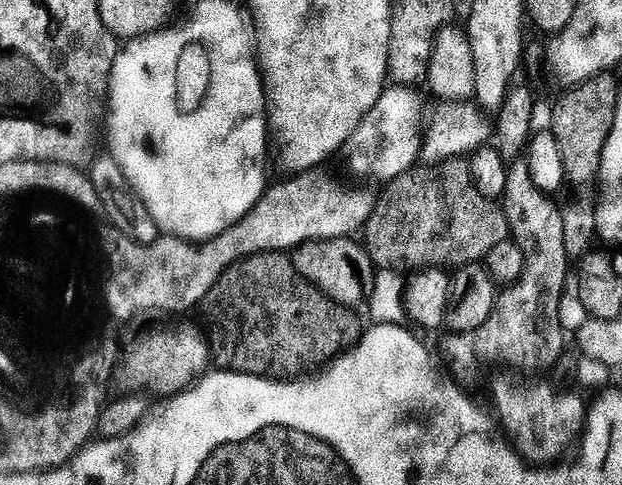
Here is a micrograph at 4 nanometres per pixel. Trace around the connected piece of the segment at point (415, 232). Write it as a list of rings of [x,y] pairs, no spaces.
[[[462,157],[412,168],[388,181],[382,188],[383,195],[375,198],[375,208],[365,225],[365,248],[376,269],[419,266],[417,268],[450,270],[451,267],[480,263],[497,244],[510,237],[511,226],[504,214],[504,207],[481,196],[471,175],[470,161]]]

